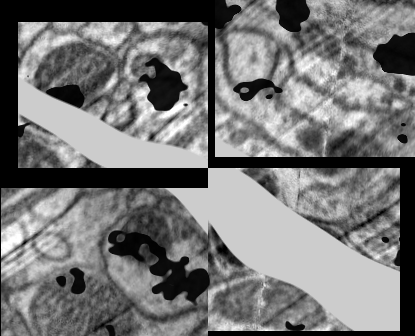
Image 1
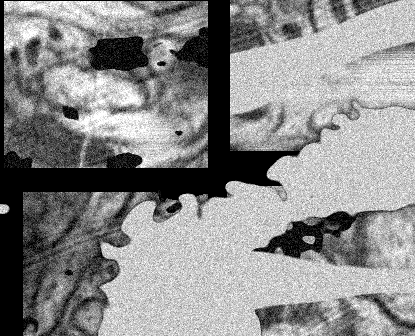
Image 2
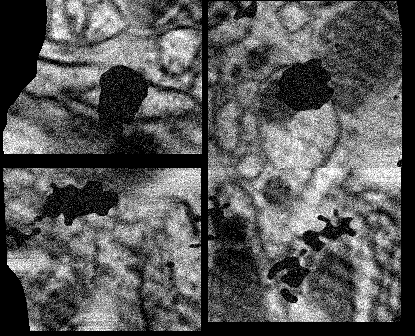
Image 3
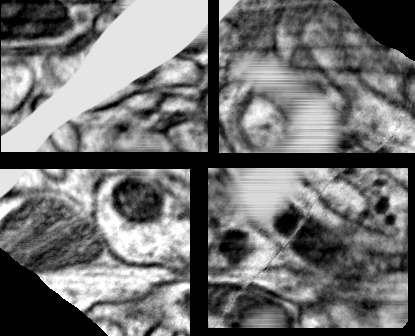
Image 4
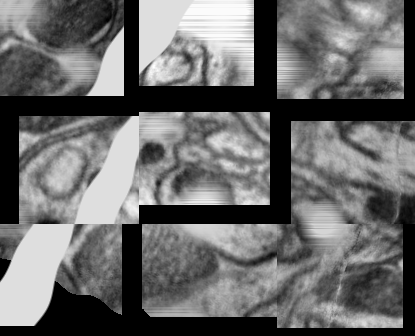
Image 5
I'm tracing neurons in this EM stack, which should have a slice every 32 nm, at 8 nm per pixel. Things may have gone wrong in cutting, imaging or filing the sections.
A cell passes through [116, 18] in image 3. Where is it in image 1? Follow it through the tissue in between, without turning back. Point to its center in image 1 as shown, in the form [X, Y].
[112, 29]

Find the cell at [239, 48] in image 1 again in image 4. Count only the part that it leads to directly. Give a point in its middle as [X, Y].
[263, 121]

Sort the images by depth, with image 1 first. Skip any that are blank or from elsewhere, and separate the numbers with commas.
1, 4, 2, 5, 3

